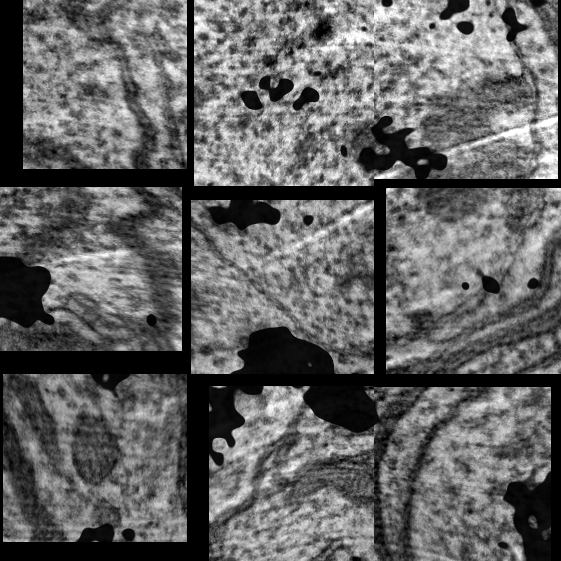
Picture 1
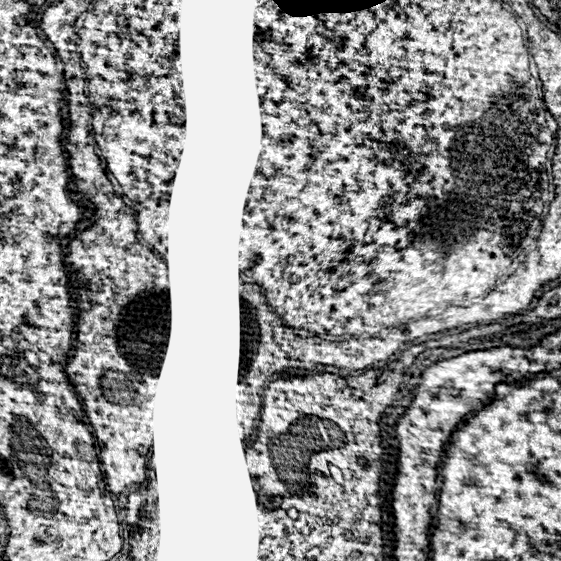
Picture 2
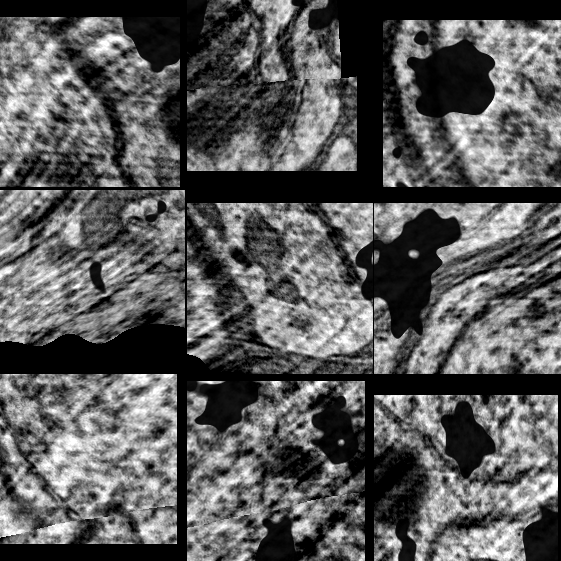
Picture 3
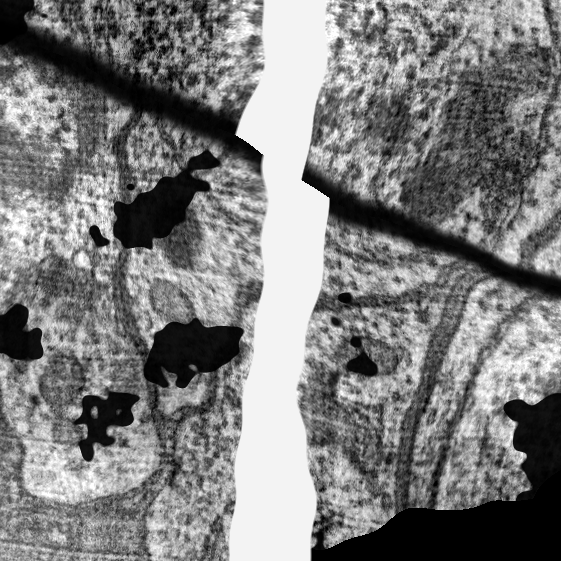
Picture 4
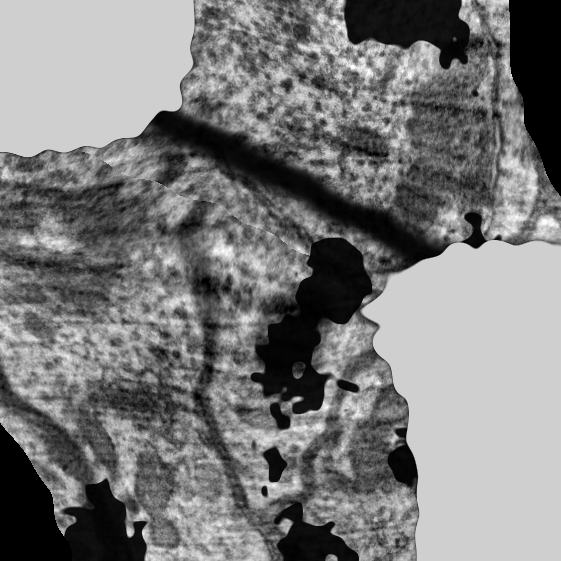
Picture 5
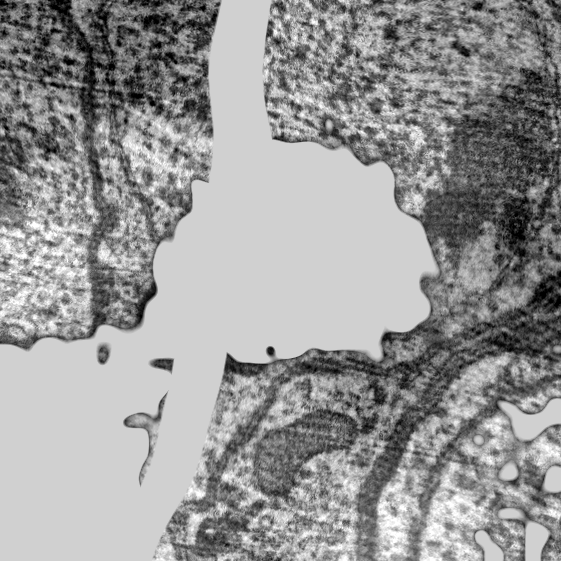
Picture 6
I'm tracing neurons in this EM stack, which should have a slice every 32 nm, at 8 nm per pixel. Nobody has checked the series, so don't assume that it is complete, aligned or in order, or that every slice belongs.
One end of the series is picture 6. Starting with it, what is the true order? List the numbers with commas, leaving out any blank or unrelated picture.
6, 2, 3, 5, 4, 1

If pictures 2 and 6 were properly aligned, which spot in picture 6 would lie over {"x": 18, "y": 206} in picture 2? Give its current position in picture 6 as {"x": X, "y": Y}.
{"x": 54, "y": 210}

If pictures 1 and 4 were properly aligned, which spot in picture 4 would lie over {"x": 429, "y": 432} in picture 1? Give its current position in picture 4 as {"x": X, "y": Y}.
{"x": 474, "y": 362}

